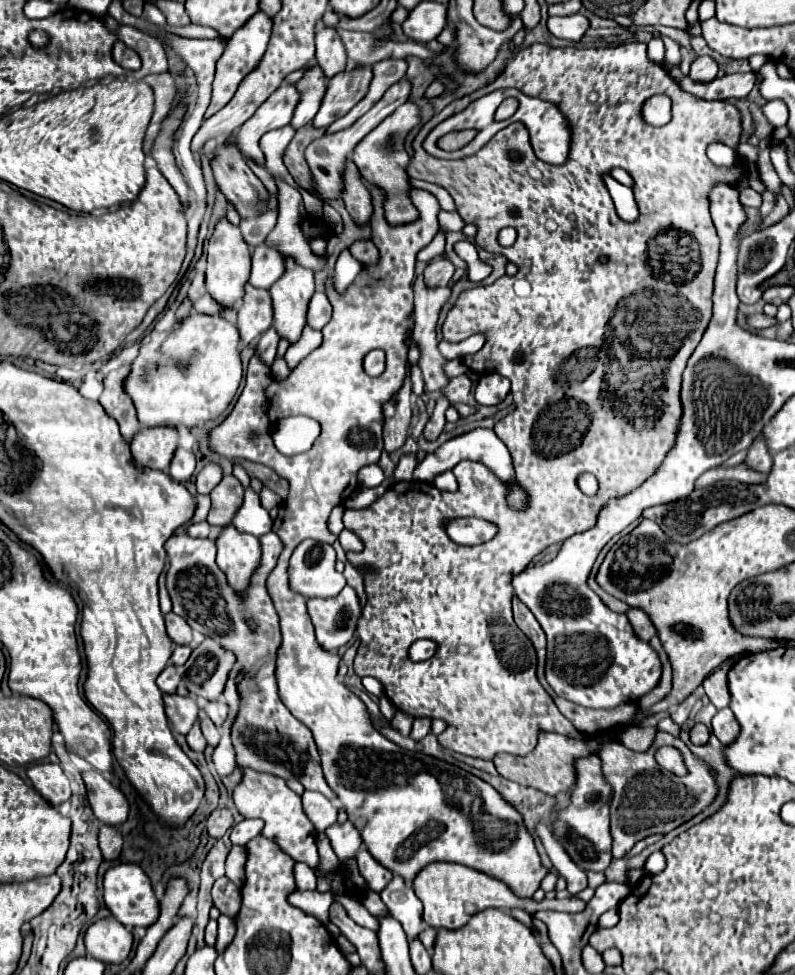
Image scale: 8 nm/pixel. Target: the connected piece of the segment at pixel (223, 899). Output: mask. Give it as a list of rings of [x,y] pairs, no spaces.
[[[226,876],[218,878],[214,888],[212,888],[212,898],[214,898],[214,906],[220,910],[220,914],[236,918],[236,914],[240,912],[240,888],[236,884],[232,884]]]

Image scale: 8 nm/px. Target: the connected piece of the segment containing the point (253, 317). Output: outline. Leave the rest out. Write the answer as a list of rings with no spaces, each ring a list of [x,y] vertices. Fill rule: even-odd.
[[[246,284],[246,294],[242,298],[242,306],[238,308],[238,330],[242,346],[248,346],[252,340],[260,338],[270,326],[272,314],[268,290],[258,290]]]

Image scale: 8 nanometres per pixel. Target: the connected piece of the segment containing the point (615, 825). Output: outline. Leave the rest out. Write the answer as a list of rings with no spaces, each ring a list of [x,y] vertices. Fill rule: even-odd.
[[[658,732],[654,744],[650,746],[648,752],[632,752],[624,748],[620,742],[612,740],[608,742],[598,756],[602,758],[602,768],[606,780],[614,788],[614,798],[612,798],[612,808],[610,808],[610,818],[612,818],[612,854],[614,858],[626,856],[636,842],[650,834],[666,834],[680,824],[688,822],[702,810],[706,810],[714,798],[718,796],[718,784],[716,784],[716,772],[698,756],[690,752],[690,748],[676,736],[668,732]],[[658,746],[676,746],[684,754],[684,762],[688,764],[688,774],[686,776],[676,776],[664,768],[658,766],[654,760],[654,754]]]

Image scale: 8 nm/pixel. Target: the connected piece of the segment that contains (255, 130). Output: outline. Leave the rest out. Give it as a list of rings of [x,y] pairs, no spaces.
[[[282,84],[256,112],[228,138],[230,146],[236,146],[244,158],[264,166],[264,152],[260,150],[260,138],[274,130],[290,124],[294,108],[298,104],[298,90],[292,84]]]

